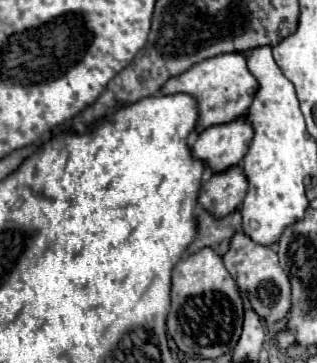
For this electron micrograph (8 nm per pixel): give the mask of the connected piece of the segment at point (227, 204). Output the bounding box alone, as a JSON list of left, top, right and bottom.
[199,166,247,218]

